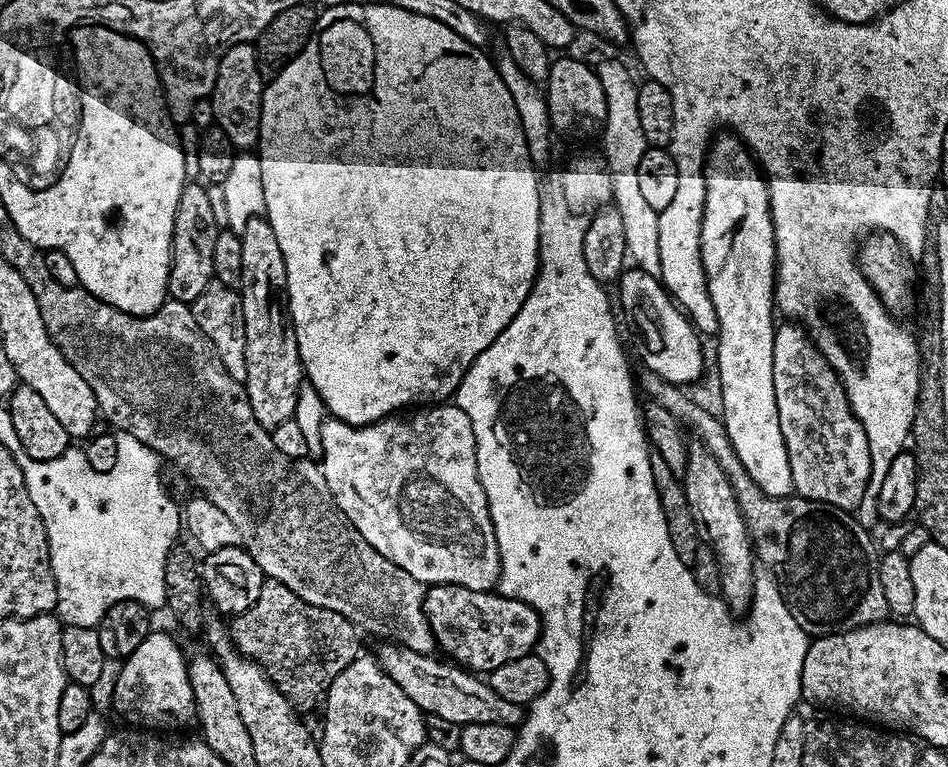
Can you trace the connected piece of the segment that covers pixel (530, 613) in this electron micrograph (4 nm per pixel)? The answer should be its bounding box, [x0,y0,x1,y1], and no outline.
[424,584,541,674]

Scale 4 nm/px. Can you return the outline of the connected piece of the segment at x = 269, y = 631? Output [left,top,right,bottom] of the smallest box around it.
[230,579,361,706]

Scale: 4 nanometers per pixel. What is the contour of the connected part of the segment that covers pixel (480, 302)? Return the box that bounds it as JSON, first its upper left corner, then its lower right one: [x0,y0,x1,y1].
[258,2,542,426]

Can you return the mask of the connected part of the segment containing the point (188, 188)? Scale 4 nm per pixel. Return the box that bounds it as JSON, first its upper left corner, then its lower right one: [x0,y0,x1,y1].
[168,182,221,305]

